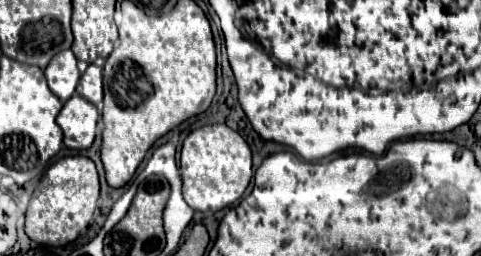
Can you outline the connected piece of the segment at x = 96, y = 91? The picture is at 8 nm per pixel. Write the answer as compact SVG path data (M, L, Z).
M88 65L86 73L80 77L76 91L84 99L88 99L94 107L96 103L102 102L102 69L96 65Z

